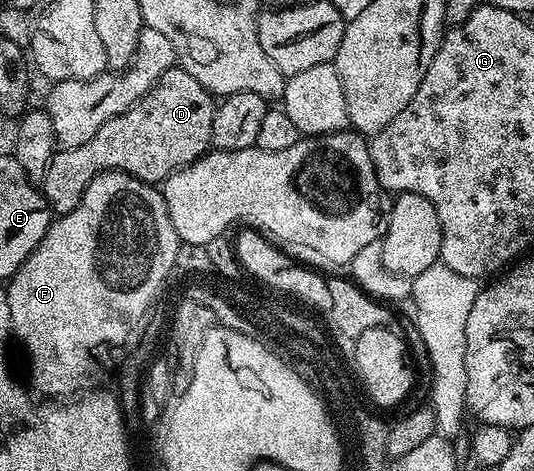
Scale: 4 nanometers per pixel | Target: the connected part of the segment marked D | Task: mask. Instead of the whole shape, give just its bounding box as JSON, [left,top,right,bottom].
[41,68,216,215]

